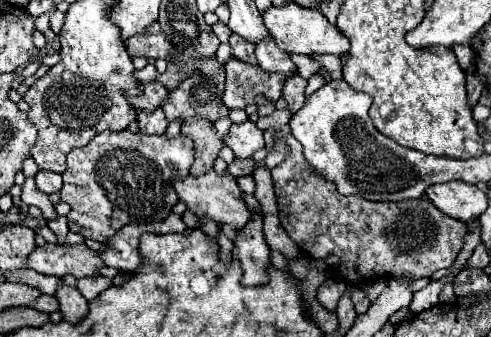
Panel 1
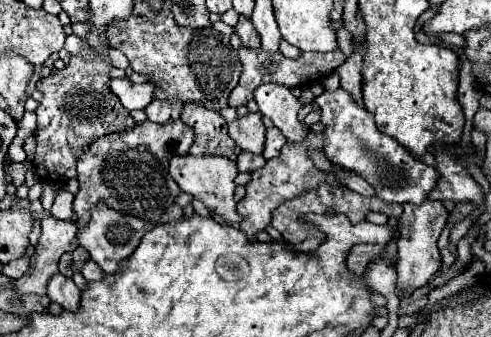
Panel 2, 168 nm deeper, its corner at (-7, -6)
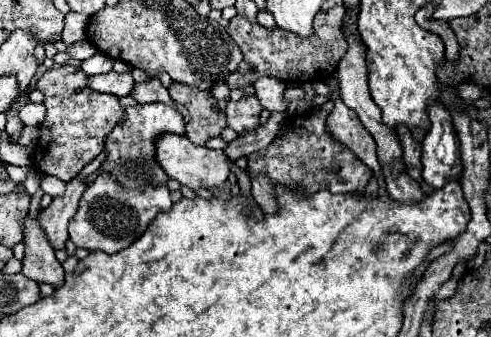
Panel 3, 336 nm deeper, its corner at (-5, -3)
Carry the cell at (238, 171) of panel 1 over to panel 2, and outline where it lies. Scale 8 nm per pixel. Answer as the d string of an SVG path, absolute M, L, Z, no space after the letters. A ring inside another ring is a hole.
M241 152L237 156L237 166L239 172L253 172L259 170L265 164L265 158L261 154L251 154L251 152Z

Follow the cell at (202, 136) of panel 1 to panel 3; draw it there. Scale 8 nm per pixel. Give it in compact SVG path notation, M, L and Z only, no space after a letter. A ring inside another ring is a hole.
M173 83L169 93L191 115L187 123L187 137L193 145L203 147L211 137L219 137L227 127L225 101L215 101L213 95L205 95L205 91L197 91L195 87L181 83Z

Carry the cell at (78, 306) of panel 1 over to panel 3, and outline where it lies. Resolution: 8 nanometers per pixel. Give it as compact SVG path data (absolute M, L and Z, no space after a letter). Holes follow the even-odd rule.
M25 219L25 257L23 257L23 275L37 283L49 283L55 289L63 285L65 271L55 259L55 251L41 233L39 223Z

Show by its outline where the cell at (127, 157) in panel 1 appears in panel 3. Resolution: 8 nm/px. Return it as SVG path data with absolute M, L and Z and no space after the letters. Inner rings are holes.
M163 103L125 109L125 119L117 123L117 127L105 137L107 159L101 163L99 175L111 175L119 185L129 189L139 189L145 185L165 185L169 177L165 175L165 171L161 171L161 165L155 157L155 143L165 133L185 135L185 119L177 109L165 107Z

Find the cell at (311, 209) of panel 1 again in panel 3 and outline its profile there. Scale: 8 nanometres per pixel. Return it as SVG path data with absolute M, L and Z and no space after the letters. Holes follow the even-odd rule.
M257 175L251 179L253 183L253 199L265 213L277 213L279 211L279 201L273 195L273 185L265 175Z

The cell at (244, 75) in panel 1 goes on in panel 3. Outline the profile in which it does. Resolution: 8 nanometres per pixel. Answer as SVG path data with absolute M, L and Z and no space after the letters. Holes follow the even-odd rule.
M333 7L329 11L319 11L315 15L315 23L313 23L313 37L301 39L293 33L281 31L279 27L265 29L259 23L249 23L245 17L235 15L229 21L227 31L233 37L233 41L237 41L237 45L243 53L243 61L239 63L239 69L235 71L235 75L227 77L227 81L225 81L227 87L243 89L247 85L253 85L259 77L277 77L287 83L299 83L301 79L303 79L303 83L331 79L339 65L339 59L347 51L345 35L339 29L343 23L343 17L345 17L345 7Z

